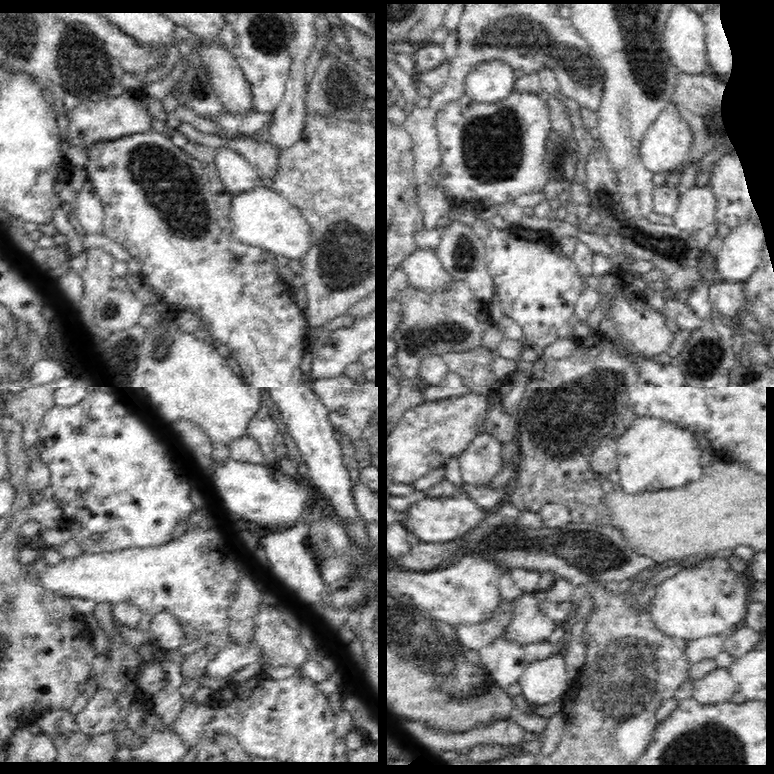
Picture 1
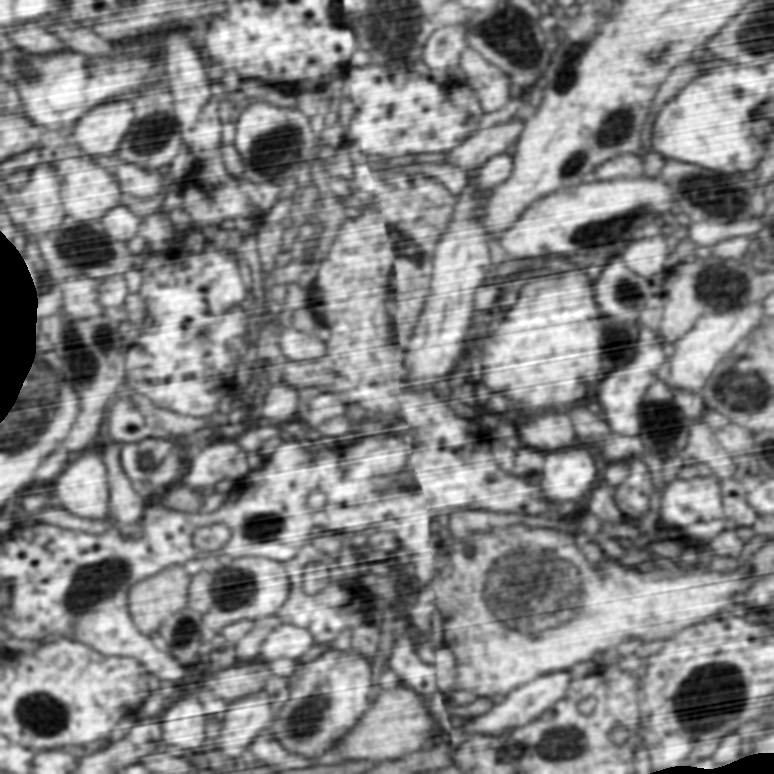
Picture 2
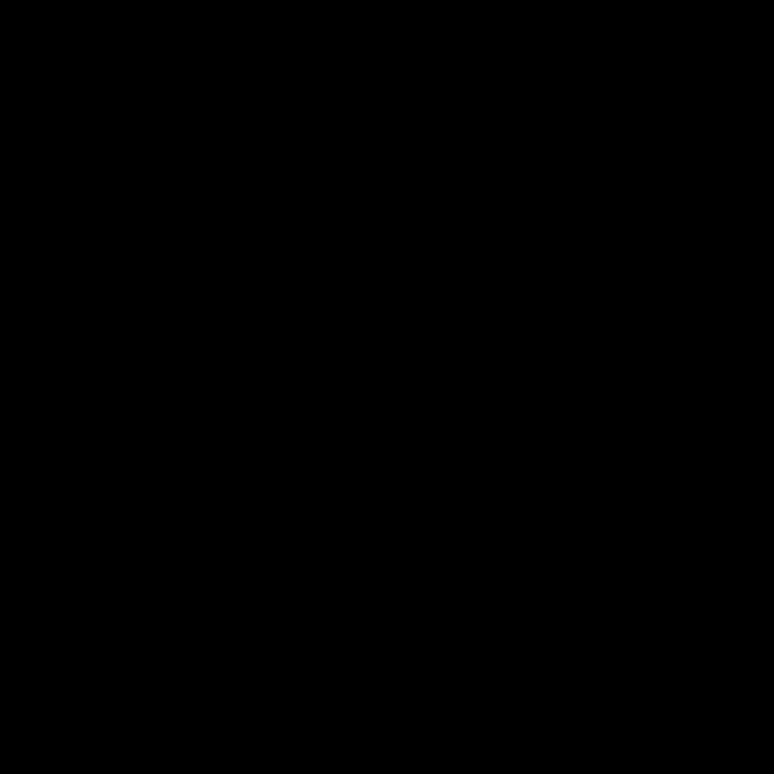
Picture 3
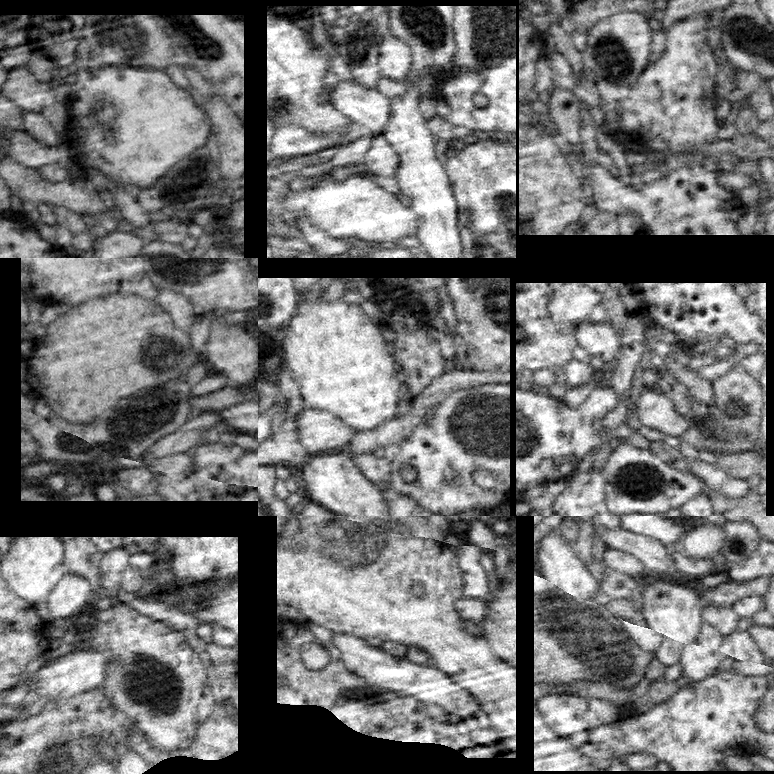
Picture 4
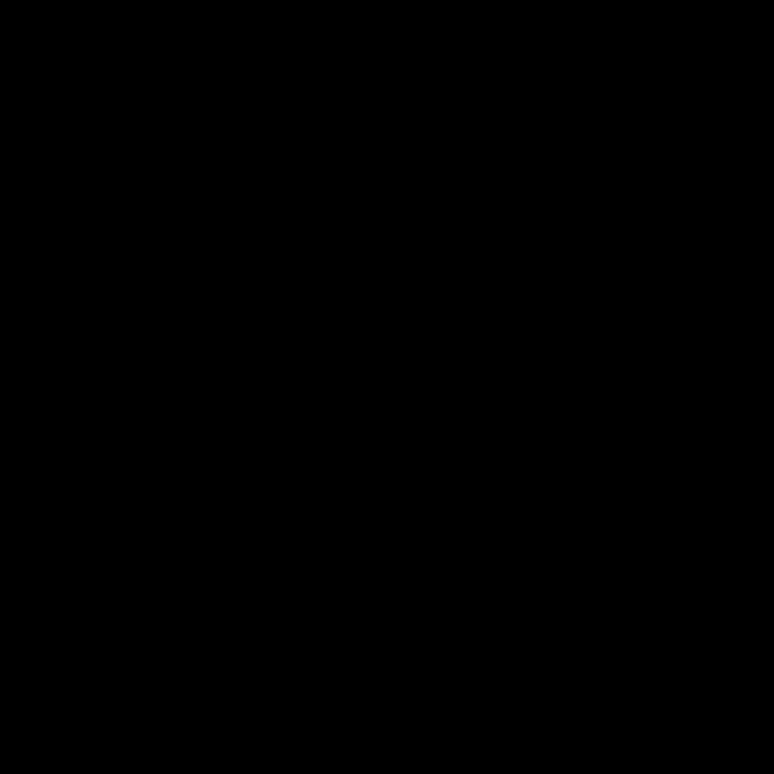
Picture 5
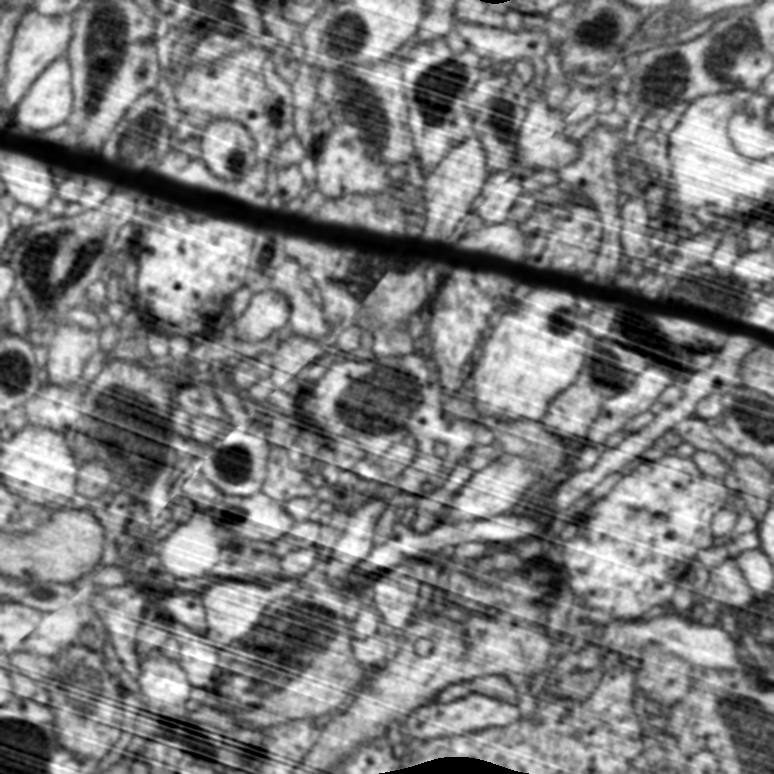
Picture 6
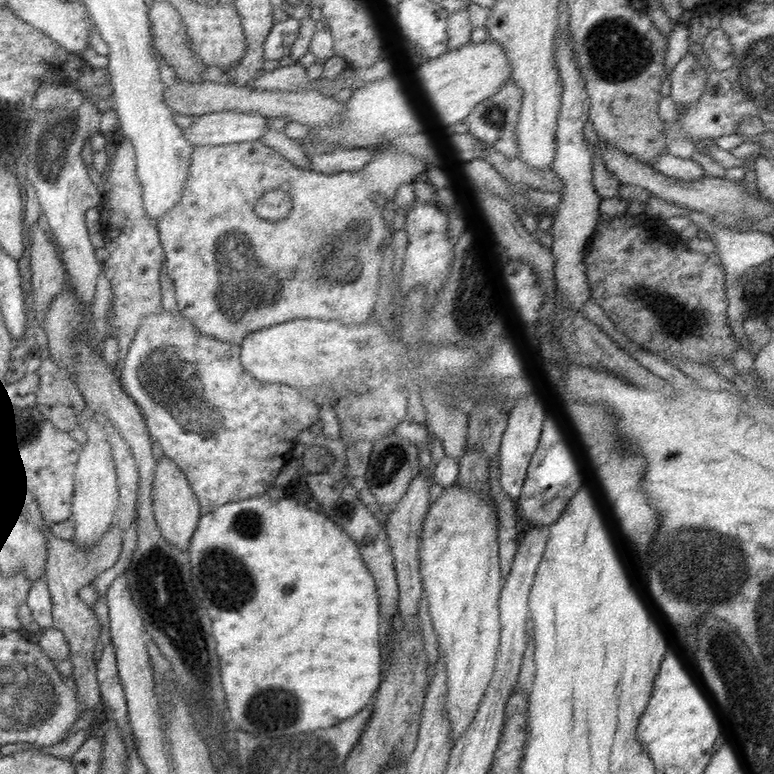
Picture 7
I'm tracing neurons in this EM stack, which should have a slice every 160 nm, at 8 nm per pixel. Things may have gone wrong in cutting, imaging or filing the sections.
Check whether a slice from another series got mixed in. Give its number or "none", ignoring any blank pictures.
7

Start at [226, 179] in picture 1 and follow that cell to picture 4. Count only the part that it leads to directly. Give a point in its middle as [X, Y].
[383, 159]

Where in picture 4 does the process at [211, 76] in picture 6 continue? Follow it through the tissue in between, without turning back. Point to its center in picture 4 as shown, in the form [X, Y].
[592, 7]

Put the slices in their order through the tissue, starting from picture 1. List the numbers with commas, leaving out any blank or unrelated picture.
1, 6, 4, 2

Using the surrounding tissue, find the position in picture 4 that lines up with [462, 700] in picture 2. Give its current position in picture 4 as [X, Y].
[428, 645]

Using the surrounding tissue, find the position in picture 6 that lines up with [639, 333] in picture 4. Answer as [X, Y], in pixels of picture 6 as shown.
[208, 324]

